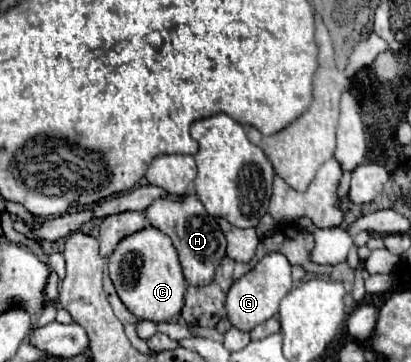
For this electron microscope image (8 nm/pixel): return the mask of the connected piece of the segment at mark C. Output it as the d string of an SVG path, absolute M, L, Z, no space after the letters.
M149 225L133 235L123 237L123 241L119 241L115 251L109 255L109 275L115 283L119 299L139 319L165 323L179 315L187 283L171 239L157 227Z

